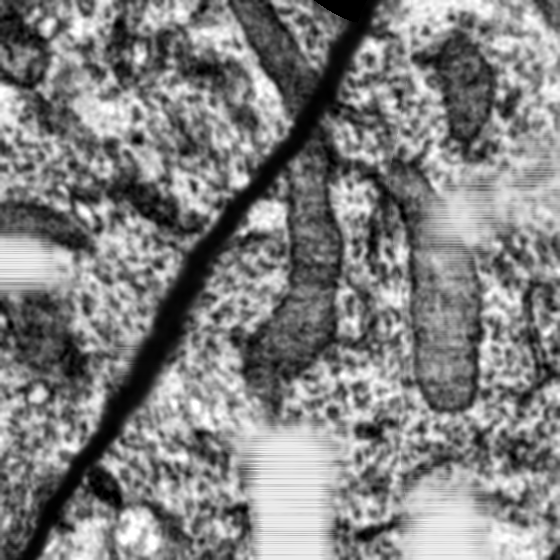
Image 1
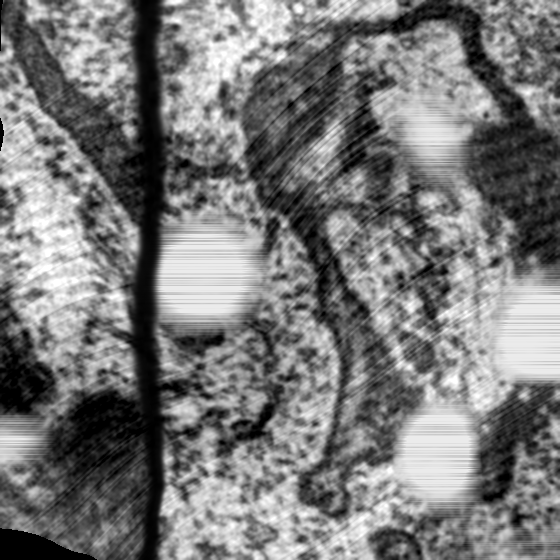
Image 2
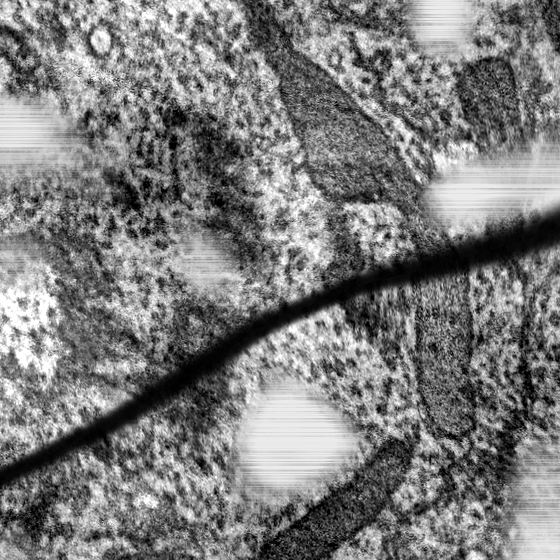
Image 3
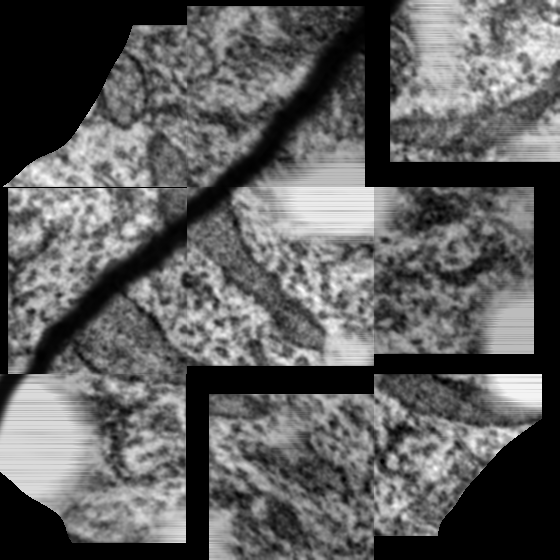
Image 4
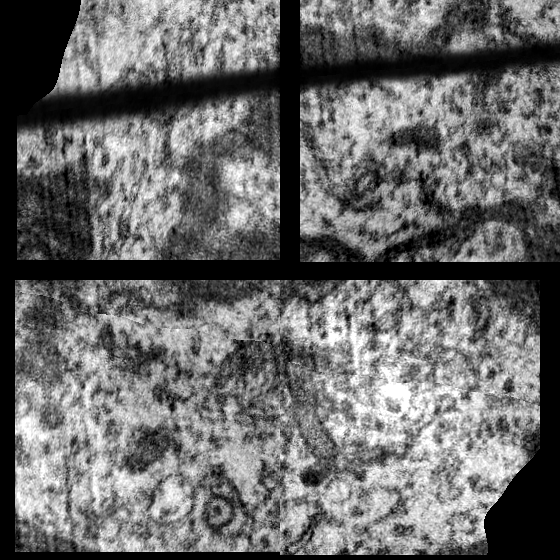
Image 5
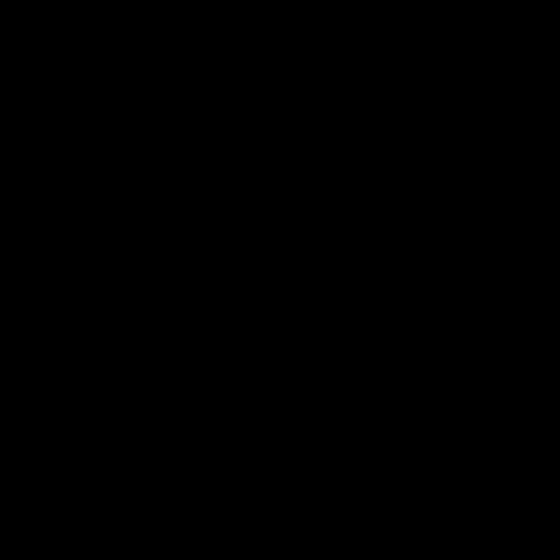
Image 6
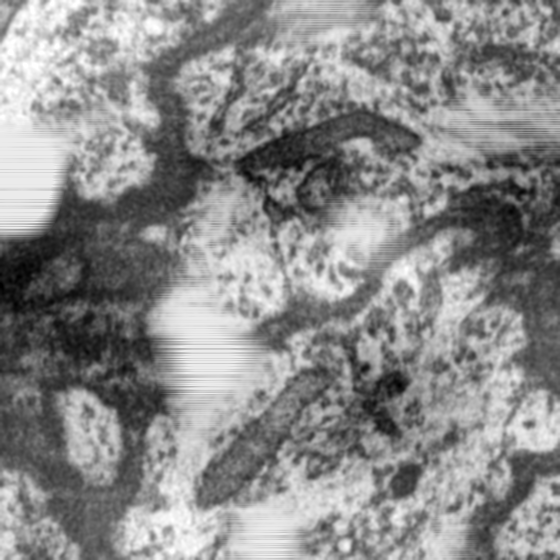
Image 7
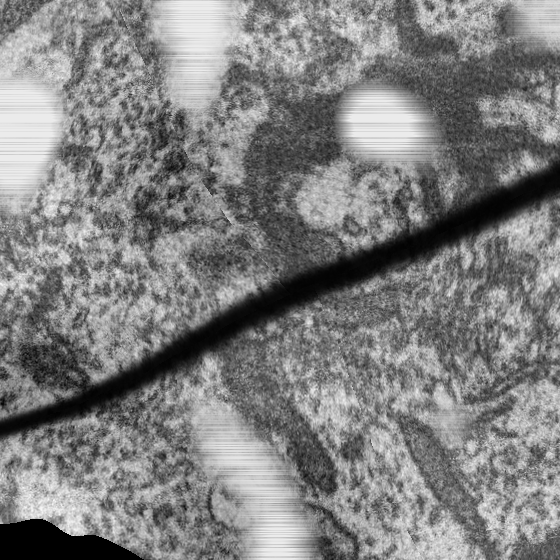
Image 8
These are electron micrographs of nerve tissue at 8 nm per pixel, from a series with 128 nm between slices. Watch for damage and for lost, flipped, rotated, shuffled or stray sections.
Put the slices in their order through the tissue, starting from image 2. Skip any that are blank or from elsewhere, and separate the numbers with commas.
2, 7, 5, 8, 4, 1, 3

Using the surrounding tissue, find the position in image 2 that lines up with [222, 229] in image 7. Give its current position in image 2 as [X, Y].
[223, 356]

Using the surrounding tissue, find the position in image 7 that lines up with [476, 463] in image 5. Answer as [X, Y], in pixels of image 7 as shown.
[535, 405]

